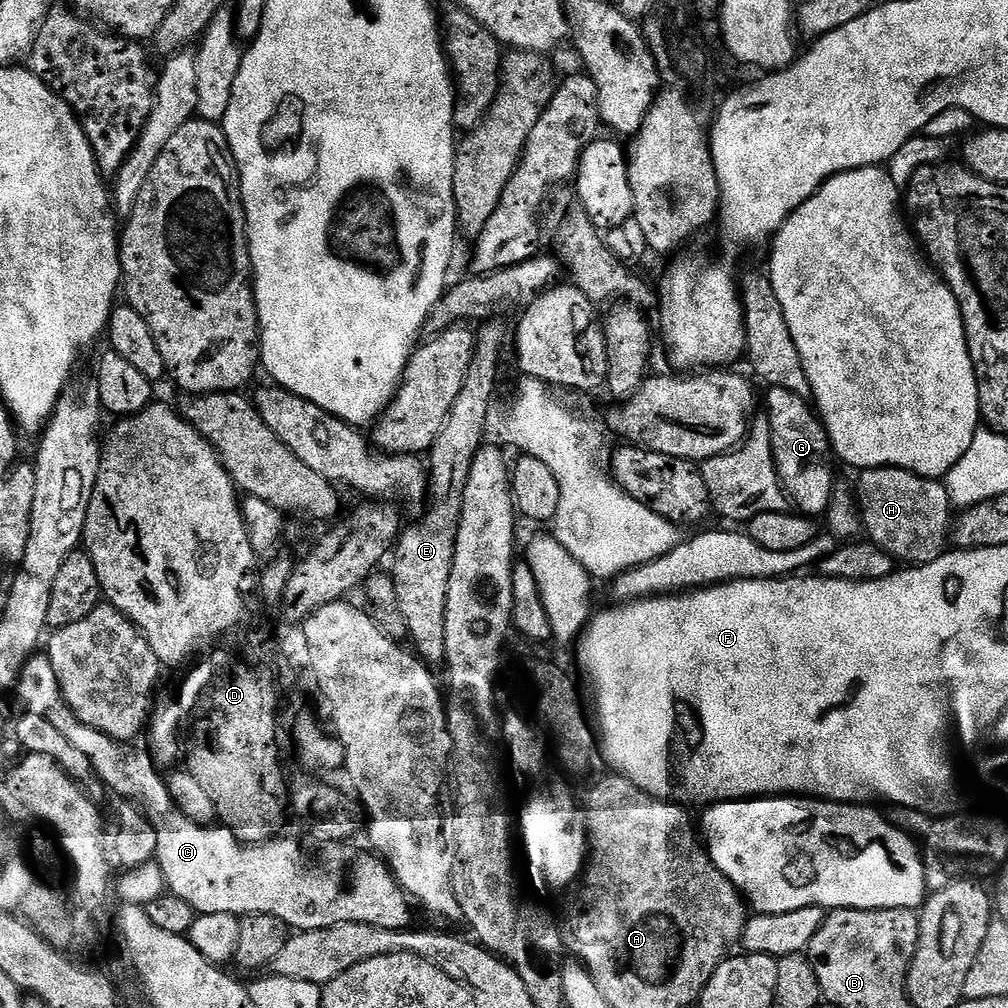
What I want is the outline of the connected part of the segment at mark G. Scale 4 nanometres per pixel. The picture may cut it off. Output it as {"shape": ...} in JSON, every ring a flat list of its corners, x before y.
{"shape":[[768,388,768,409,766,415,772,431,772,449,776,459,776,469,780,475,780,483,791,503,796,504,806,517,823,517,828,510,832,497,832,460,834,453,828,441,828,432,813,405,798,394,790,394,790,390]]}

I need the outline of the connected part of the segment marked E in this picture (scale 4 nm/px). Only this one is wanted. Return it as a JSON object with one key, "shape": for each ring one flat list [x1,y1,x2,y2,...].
{"shape":[[500,318,486,320,475,329,474,358,470,358,466,382,462,382,462,391,454,402,454,410,450,410,431,452,426,456,428,513,421,524,412,524,409,528,407,525,401,531,391,557,390,575,398,594,402,618,406,618,411,647,415,655,429,666,444,664,446,594,450,590,460,507,464,501,466,482,470,478,470,466,474,466,478,450,486,444,484,435,488,432,488,415,492,412,496,379,500,376,500,351,504,348,504,339,510,336,510,328,508,330,502,321]]}

